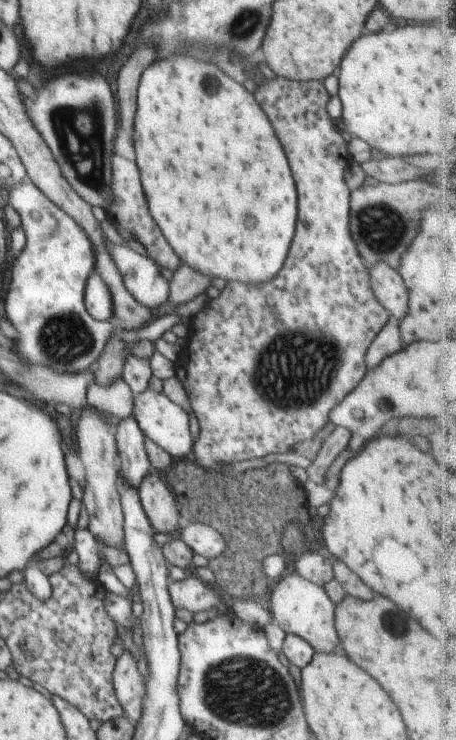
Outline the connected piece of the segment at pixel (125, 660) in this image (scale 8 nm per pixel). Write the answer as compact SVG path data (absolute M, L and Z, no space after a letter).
M128 650L117 656L113 688L124 716L130 720L138 721L141 718L145 696L144 681L144 676L138 671L137 662Z

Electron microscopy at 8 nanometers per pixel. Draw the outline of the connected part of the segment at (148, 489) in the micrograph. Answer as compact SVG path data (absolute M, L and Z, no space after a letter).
M147 473L139 487L139 498L156 533L180 531L184 522L170 486L155 473Z

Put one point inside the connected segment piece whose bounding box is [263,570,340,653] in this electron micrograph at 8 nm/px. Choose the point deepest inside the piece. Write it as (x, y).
(300, 607)

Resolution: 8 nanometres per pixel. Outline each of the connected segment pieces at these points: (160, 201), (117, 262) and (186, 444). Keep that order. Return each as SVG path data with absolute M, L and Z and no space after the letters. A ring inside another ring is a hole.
M177 55L168 59L155 60L142 74L137 91L136 116L134 116L134 146L136 146L136 164L140 168L142 188L148 200L148 209L152 219L160 228L162 235L174 250L181 263L199 274L210 279L221 278L225 281L237 281L256 286L273 280L284 267L286 254L294 236L294 226L297 222L298 194L296 184L292 180L292 172L286 154L274 134L274 128L267 115L262 112L255 97L246 88L224 74L220 68L211 63L204 63L192 56ZM218 84L218 94L208 90L210 86Z
M106 238L113 264L120 272L128 293L148 309L156 309L169 300L169 282L161 274L161 267L150 257L134 252L127 244L114 244Z
M147 389L136 396L132 415L136 418L143 434L149 440L158 444L160 448L166 450L172 456L172 459L191 457L195 442L192 438L192 432L190 432L190 416L162 392Z

